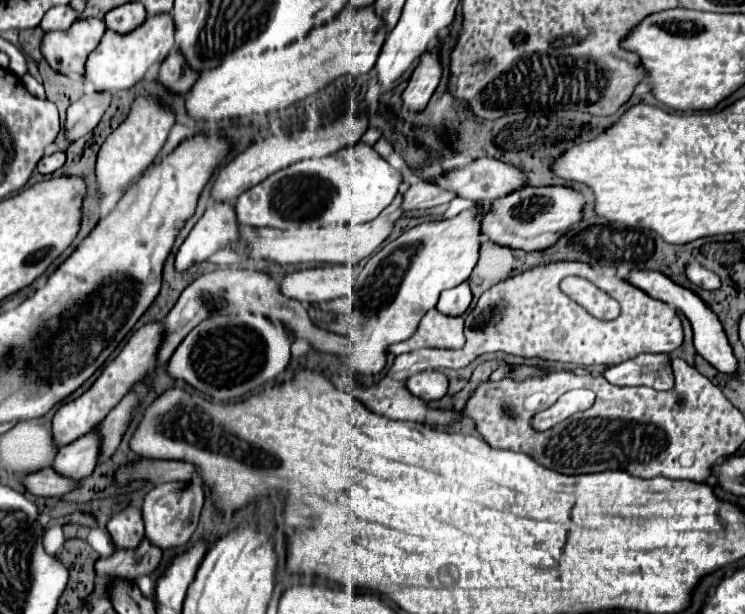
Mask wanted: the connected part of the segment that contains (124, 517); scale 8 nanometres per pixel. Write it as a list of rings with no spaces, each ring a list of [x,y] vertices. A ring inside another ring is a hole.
[[[127,507],[121,513],[113,515],[107,523],[107,531],[113,539],[115,549],[137,549],[143,541],[143,517],[141,511],[135,507]]]

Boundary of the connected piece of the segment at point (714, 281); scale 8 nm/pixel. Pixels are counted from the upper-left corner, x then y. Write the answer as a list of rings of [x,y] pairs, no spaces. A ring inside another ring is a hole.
[[[697,261],[689,263],[689,265],[685,267],[685,273],[687,273],[687,279],[689,279],[691,283],[695,283],[697,287],[701,287],[701,289],[715,291],[715,289],[721,287],[719,275],[713,273],[713,271],[709,271],[709,269],[705,269],[705,267],[703,267],[701,263],[697,263]]]

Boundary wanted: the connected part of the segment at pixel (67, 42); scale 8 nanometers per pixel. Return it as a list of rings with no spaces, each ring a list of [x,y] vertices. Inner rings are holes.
[[[95,17],[77,19],[65,31],[49,31],[41,39],[41,55],[51,69],[69,75],[85,75],[85,61],[89,53],[99,45],[105,33],[105,21]],[[45,37],[55,37],[45,45]]]

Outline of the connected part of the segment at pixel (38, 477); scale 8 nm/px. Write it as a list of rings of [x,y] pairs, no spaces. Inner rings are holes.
[[[51,467],[39,469],[35,473],[29,473],[21,479],[21,485],[37,497],[61,497],[65,493],[69,493],[73,487],[79,487],[81,483],[75,483],[67,477],[57,475]]]

